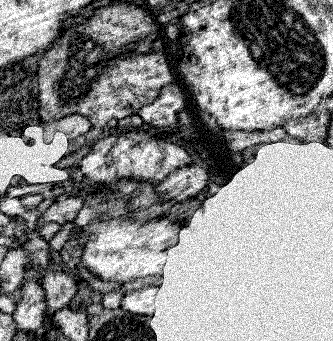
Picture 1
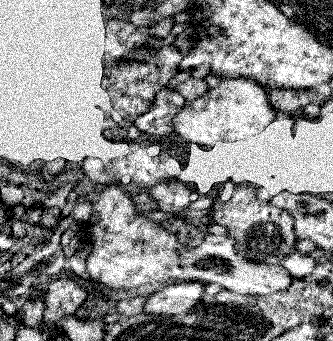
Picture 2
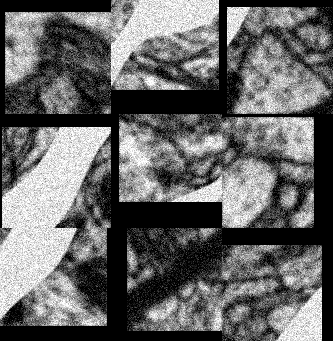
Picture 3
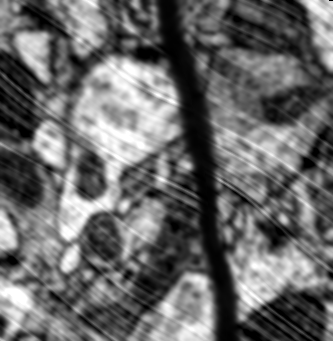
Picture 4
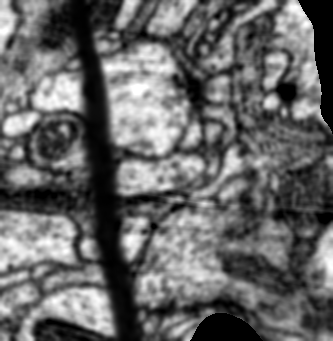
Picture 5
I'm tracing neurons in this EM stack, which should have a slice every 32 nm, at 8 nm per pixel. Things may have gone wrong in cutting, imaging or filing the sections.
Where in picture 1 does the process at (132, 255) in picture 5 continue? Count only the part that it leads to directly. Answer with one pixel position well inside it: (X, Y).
(162, 114)

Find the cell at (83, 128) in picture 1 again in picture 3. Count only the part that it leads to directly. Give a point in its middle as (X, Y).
(259, 288)

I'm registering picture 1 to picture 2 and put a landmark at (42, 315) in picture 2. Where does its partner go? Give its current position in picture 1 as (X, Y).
(38, 313)

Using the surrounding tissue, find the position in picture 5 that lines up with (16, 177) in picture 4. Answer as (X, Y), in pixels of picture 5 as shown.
(59, 25)

